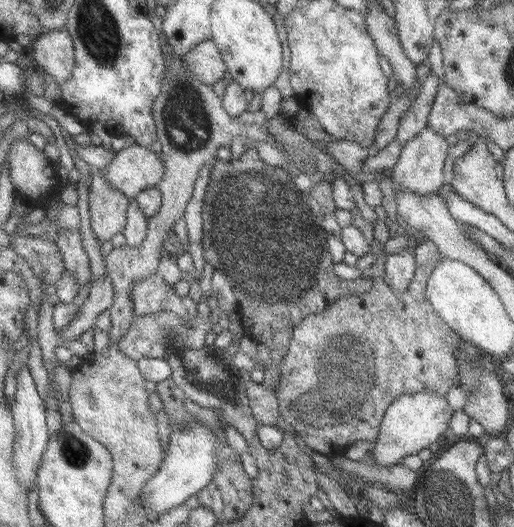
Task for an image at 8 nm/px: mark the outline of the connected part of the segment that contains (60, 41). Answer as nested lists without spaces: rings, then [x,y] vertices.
[[[67,28],[41,34],[32,51],[38,70],[51,75],[56,84],[71,78],[76,64],[76,48]]]

